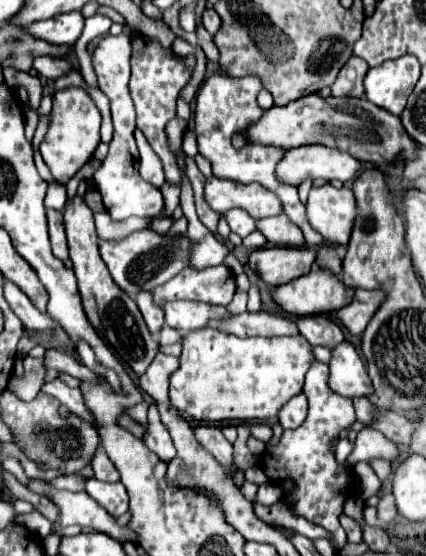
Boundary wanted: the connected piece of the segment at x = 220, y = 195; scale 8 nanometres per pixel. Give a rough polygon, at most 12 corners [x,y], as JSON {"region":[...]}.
{"region":[[211,175],[205,199],[217,213],[241,207],[253,219],[281,215],[277,195],[259,183]]}

